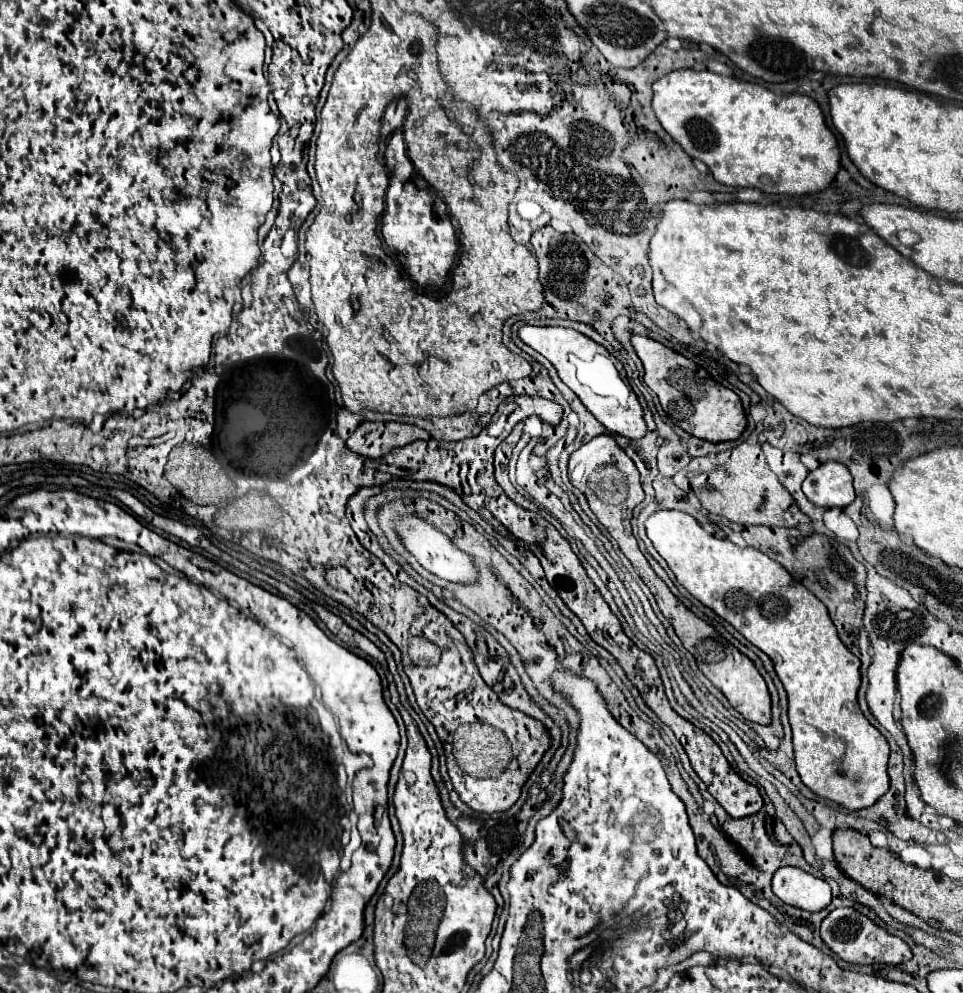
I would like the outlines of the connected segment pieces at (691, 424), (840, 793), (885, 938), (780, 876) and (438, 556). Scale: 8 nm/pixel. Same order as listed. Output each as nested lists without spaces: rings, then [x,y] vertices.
[[[634,335],[632,345],[644,363],[646,385],[658,395],[662,409],[680,429],[684,429],[692,437],[706,439],[710,443],[736,441],[744,433],[748,425],[746,413],[744,413],[740,397],[732,389],[716,383],[706,373],[706,369],[696,365],[692,359],[672,351],[670,347],[650,337]]]
[[[656,511],[646,521],[646,533],[654,543],[654,549],[676,575],[676,581],[772,659],[776,675],[788,693],[788,719],[794,735],[796,769],[802,783],[816,795],[850,811],[874,805],[890,787],[886,773],[890,747],[884,735],[868,723],[858,707],[856,695],[860,687],[860,659],[838,639],[836,627],[824,603],[804,589],[804,585],[794,581],[792,575],[768,555],[752,547],[740,549],[728,539],[718,539],[706,533],[698,521],[684,511]]]
[[[850,907],[834,909],[822,921],[820,937],[830,947],[830,951],[836,953],[840,959],[844,959],[848,963],[858,963],[858,965],[876,965],[876,963],[878,965],[898,965],[898,963],[908,961],[912,955],[910,947],[902,939],[886,933],[882,927],[874,925],[866,915],[862,915]]]
[[[780,867],[772,879],[772,891],[786,903],[804,911],[822,911],[830,905],[830,885],[798,867]]]
[[[408,515],[404,517],[402,521],[398,521],[398,531],[402,533],[404,537],[404,543],[406,547],[410,549],[410,553],[420,561],[422,567],[426,567],[430,573],[442,577],[442,579],[448,579],[452,583],[466,583],[466,581],[474,581],[476,579],[476,567],[472,565],[470,557],[466,553],[462,553],[444,533],[436,531],[430,523],[414,517],[414,515]]]

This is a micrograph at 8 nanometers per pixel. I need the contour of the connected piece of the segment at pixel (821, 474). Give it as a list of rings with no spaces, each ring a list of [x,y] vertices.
[[[826,461],[810,471],[802,483],[804,495],[820,507],[844,509],[854,501],[854,487],[850,471],[838,461]]]

